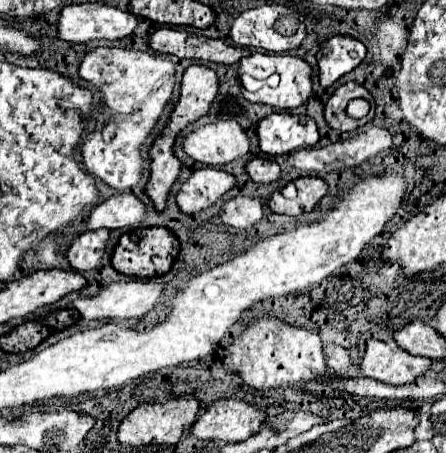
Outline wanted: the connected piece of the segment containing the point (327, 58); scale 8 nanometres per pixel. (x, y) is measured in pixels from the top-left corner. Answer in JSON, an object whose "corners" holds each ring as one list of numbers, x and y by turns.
{"corners":[[336,35,336,37,326,39,320,45,320,51,316,53,320,85,330,87,344,73,358,67,362,63,364,55,366,55,366,47,352,37]]}

